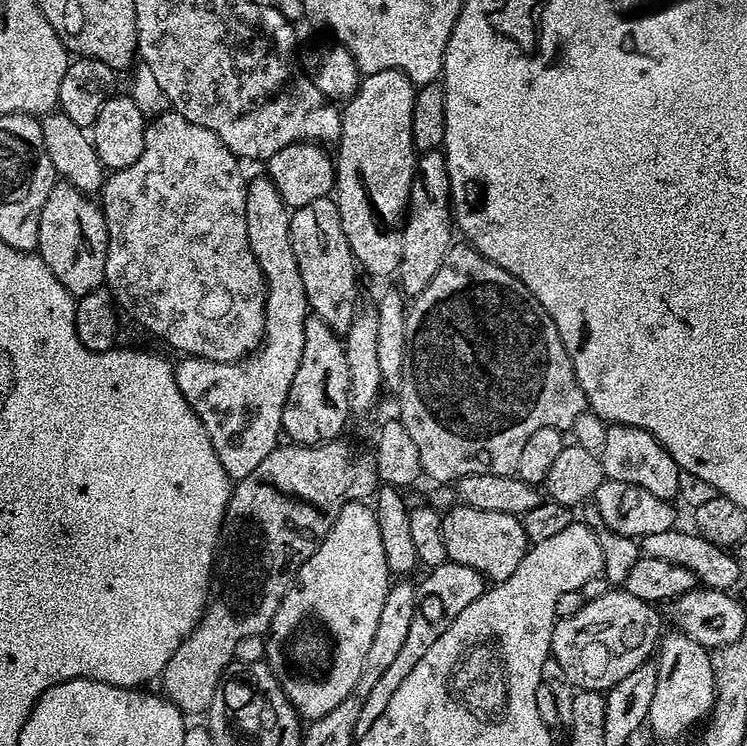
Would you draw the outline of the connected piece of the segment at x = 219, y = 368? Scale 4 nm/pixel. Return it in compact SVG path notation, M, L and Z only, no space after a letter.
M260 174L247 181L244 201L248 245L264 275L264 338L256 351L229 364L184 356L181 364L175 365L178 390L182 390L182 398L186 398L202 426L206 426L210 446L214 446L222 470L233 482L262 466L262 458L281 443L282 410L298 362L302 362L304 327L310 315L302 274L298 274L290 242L290 209L282 202L282 194L278 194L268 175Z

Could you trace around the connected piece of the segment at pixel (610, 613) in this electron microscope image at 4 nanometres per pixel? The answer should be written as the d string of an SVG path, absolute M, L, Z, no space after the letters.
M623 590L606 591L600 598L585 600L577 612L561 615L552 631L550 656L557 660L577 690L607 693L626 674L649 663L662 639L660 616L653 605Z

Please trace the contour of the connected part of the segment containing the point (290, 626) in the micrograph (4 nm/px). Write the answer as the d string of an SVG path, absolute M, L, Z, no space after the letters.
M350 500L341 506L318 550L296 571L296 579L266 633L266 663L305 721L330 714L354 690L366 654L370 654L370 642L374 642L374 629L389 587L390 573L376 509L363 500Z

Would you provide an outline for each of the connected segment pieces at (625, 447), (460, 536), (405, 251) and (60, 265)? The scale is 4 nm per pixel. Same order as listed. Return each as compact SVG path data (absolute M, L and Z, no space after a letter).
M613 424L607 430L604 445L598 448L600 464L607 479L642 486L642 490L650 490L650 494L663 500L675 501L679 497L680 468L649 432L625 424Z
M461 503L449 507L442 517L447 559L478 570L489 581L499 582L510 578L528 553L530 541L521 517L490 514L490 510L474 510L470 505Z
M440 150L419 153L404 217L402 258L398 269L398 288L405 297L415 298L430 286L430 278L438 274L442 262L448 257L448 249L453 247L452 232L454 236L452 187L446 158Z
M57 182L46 198L46 206L42 206L38 222L38 255L73 298L90 294L104 284L108 231L103 207L92 200L95 199L78 191L73 184Z

